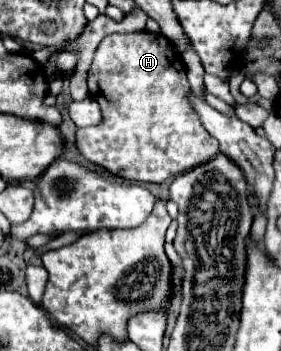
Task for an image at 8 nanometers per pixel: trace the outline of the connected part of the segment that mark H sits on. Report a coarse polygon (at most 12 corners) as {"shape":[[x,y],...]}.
{"shape":[[161,33],[107,35],[89,69],[89,161],[163,183],[219,143]]}

